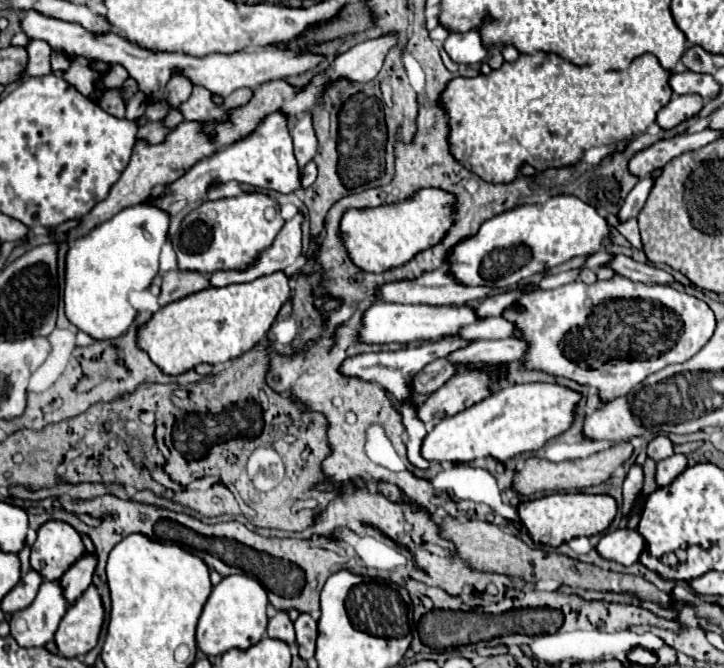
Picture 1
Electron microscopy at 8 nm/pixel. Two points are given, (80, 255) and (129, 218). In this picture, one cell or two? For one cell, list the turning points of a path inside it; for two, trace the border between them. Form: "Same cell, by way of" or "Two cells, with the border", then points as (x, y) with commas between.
Same cell, by way of (104, 235)

